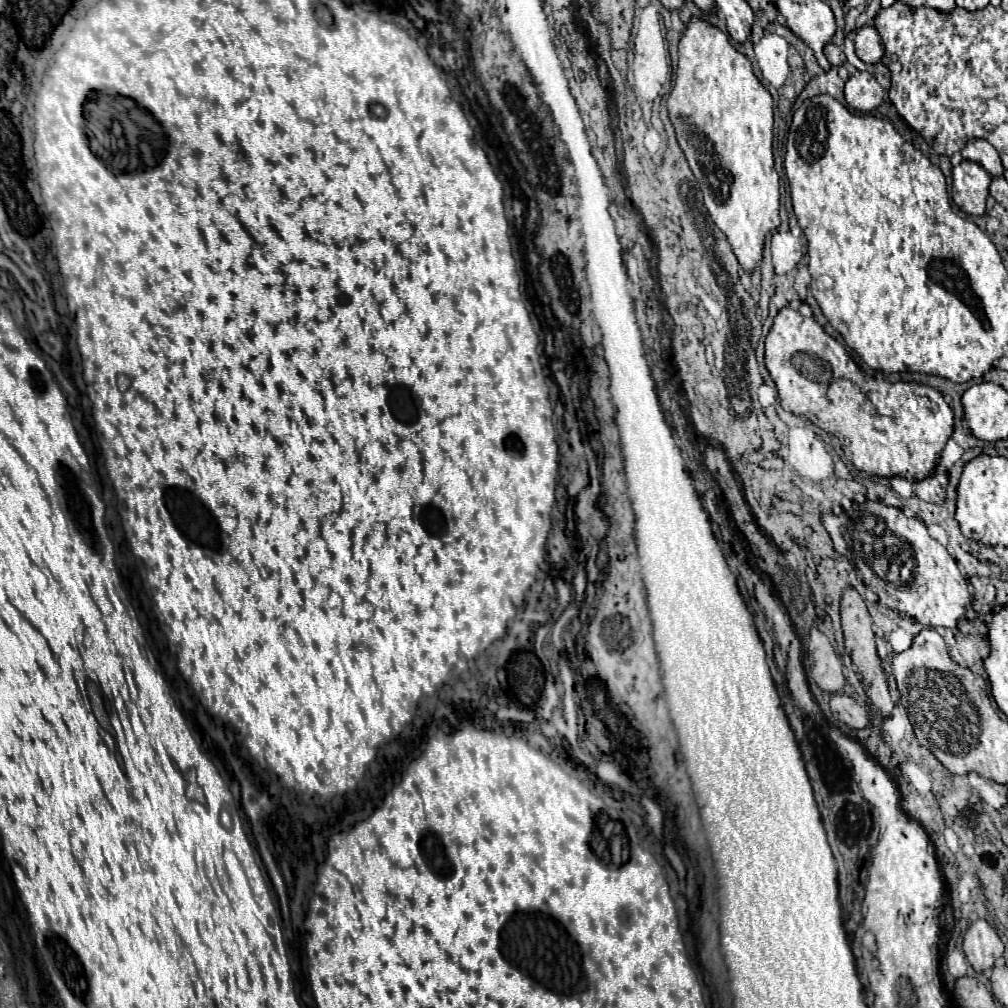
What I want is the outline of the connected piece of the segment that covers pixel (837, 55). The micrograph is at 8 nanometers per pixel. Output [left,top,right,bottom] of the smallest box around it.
[823,43,845,67]

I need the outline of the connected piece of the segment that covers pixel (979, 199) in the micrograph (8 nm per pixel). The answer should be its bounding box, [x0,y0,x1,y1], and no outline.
[953,161,991,215]

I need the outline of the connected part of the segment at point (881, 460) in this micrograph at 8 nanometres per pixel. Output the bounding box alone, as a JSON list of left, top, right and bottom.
[765,307,953,481]

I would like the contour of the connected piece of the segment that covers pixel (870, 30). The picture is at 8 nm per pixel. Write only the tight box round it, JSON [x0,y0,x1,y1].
[853,25,883,63]

